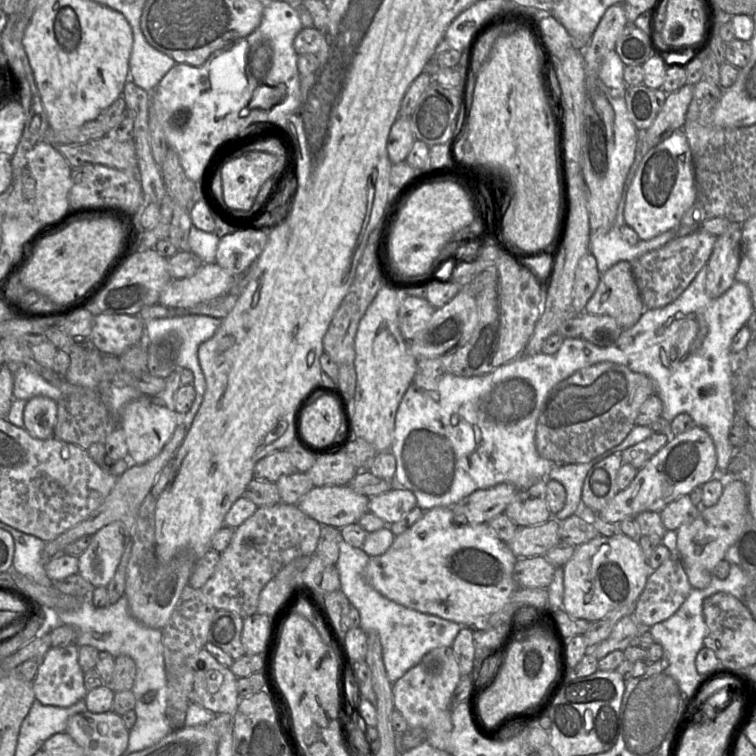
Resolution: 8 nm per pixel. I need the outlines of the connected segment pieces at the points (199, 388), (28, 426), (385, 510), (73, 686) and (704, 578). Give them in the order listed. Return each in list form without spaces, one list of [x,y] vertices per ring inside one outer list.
[[[184,315],[171,318],[152,319],[145,323],[145,338],[150,344],[160,343],[162,338],[169,333],[176,333],[181,338],[181,346],[177,357],[177,368],[187,368],[194,376],[193,386],[196,397],[191,409],[186,414],[179,414],[179,425],[184,425],[187,431],[190,429],[204,399],[206,392],[206,380],[201,368],[198,350],[199,346],[211,339],[221,324],[222,319],[206,315]]]
[[[38,395],[26,401],[23,412],[24,429],[34,438],[53,436],[57,416],[57,402]]]
[[[404,488],[369,497],[368,511],[387,524],[398,522],[404,515],[417,506],[415,495]]]
[[[78,646],[51,647],[33,683],[35,699],[44,705],[70,707],[87,694],[85,672],[78,662]]]
[[[747,474],[725,479],[719,501],[711,507],[700,507],[699,515],[677,529],[676,555],[682,562],[692,588],[705,589],[711,582],[718,563],[738,539],[748,512]]]

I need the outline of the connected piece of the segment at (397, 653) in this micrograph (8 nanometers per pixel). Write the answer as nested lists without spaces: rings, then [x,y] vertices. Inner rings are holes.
[[[340,540],[335,566],[339,575],[340,590],[360,614],[360,627],[364,631],[375,630],[380,636],[383,663],[387,677],[393,684],[431,650],[451,647],[462,626],[438,616],[406,608],[382,596],[363,578],[369,559],[361,548],[354,548]]]

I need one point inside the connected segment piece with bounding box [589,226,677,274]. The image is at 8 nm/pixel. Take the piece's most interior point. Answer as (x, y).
(609, 248)

